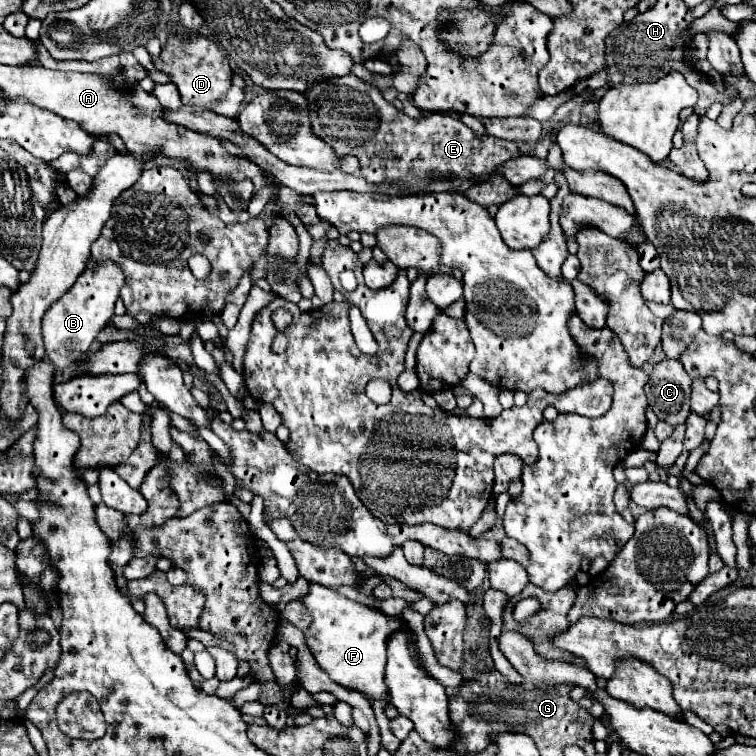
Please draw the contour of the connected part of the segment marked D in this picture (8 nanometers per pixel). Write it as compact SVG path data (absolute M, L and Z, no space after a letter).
M202 35L192 39L168 37L154 67L172 77L172 83L176 83L182 95L182 103L188 105L214 107L216 103L220 103L220 97L230 89L232 83L232 69L228 65L228 59L224 57L224 51L212 39Z

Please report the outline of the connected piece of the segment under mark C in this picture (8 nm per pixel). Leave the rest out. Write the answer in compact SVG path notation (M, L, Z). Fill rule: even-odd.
M678 359L660 361L646 385L646 397L660 421L680 425L690 413L690 383Z

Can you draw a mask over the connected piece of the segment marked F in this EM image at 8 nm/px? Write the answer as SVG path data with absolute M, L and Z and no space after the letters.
M310 583L310 593L304 599L304 605L314 619L306 633L306 645L328 677L368 699L388 703L388 687L384 685L386 643L388 637L402 627L402 617L390 617L378 609L350 601L320 583Z

